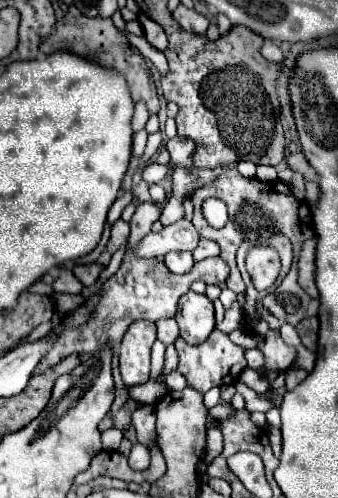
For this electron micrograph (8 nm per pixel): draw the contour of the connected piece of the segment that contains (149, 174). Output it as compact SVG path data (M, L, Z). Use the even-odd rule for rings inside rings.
M152 163L152 165L148 165L144 169L142 177L144 177L144 181L162 181L168 173L170 173L170 165L156 165L156 163Z

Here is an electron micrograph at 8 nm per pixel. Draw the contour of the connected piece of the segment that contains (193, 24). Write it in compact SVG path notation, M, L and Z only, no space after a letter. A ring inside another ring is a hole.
M178 5L176 11L172 13L174 19L188 31L194 31L194 33L206 33L208 29L208 19L204 15L200 15L198 11L194 9L188 9L184 5Z

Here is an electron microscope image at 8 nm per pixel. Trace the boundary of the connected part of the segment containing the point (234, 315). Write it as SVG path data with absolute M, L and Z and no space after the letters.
M234 301L230 309L226 309L224 321L218 323L216 327L218 327L220 331L224 331L224 333L230 333L230 331L242 327L242 311L240 311L240 303L238 303L238 301Z

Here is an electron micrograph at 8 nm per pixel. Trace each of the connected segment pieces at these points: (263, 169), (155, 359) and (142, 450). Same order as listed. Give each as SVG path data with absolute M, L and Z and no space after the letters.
M258 165L256 178L262 182L272 183L277 180L277 171L272 166Z
M156 339L152 345L152 367L150 367L150 379L152 381L158 381L162 367L164 367L164 343Z
M136 443L136 445L132 447L130 455L128 455L128 463L130 463L130 467L136 469L136 471L148 469L148 465L150 465L150 451L148 451L144 445Z

